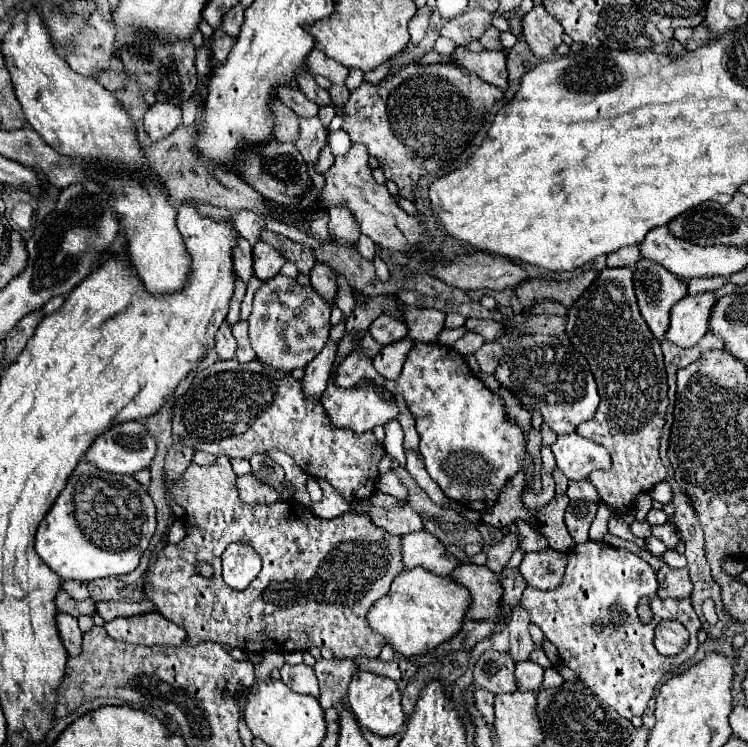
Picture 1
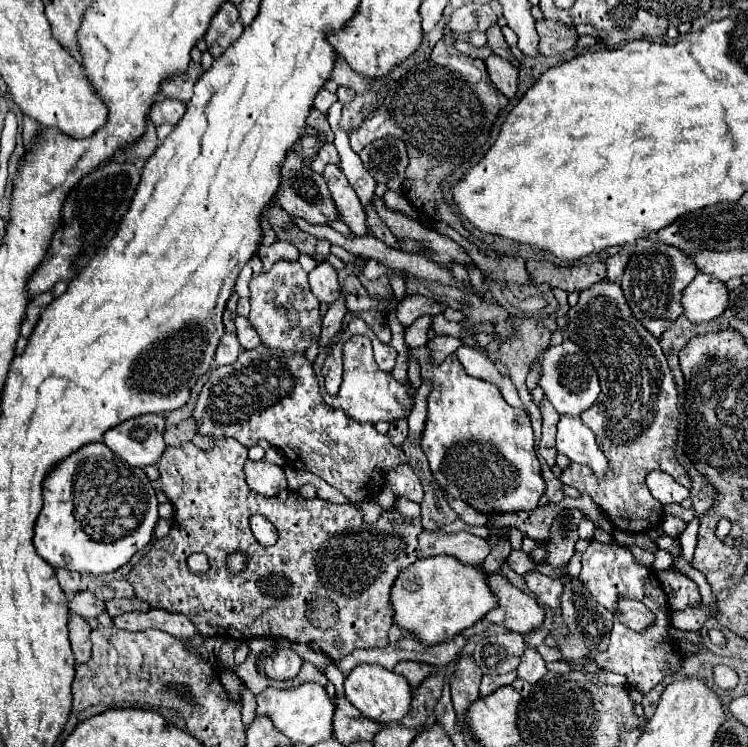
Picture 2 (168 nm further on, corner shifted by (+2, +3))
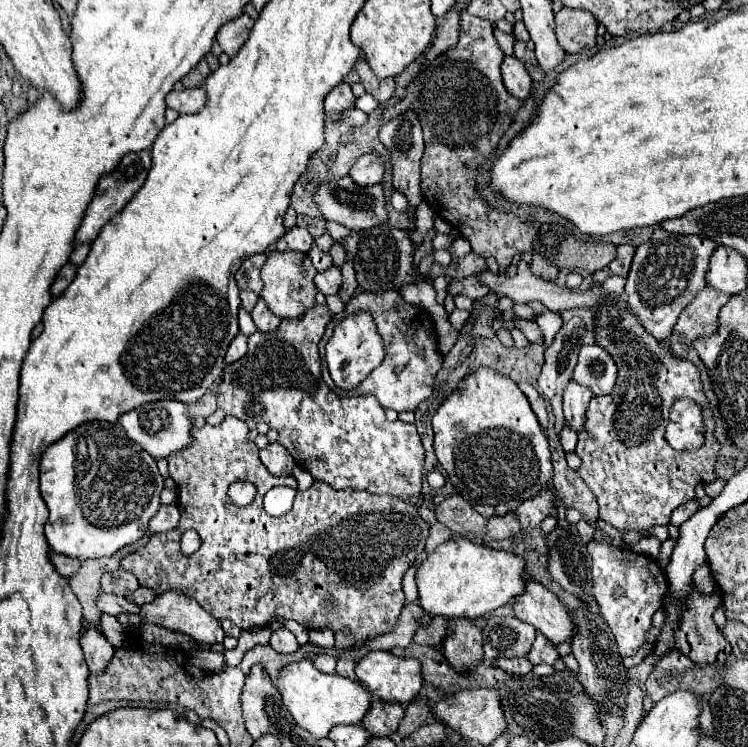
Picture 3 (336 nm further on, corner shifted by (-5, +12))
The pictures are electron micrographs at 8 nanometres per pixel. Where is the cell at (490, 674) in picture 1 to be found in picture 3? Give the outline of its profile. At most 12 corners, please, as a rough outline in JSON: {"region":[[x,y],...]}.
{"region":[[516,616],[482,628],[484,658],[526,656],[536,628]]}

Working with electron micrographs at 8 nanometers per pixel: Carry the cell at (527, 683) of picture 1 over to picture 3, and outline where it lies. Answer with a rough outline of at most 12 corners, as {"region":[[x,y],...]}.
{"region":[[538,632],[528,652],[532,664],[554,664],[556,646]]}

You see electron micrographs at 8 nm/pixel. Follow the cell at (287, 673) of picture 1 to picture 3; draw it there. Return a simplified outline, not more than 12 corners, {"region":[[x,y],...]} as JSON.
{"region":[[290,630],[272,632],[270,644],[278,652],[296,652],[298,642]]}

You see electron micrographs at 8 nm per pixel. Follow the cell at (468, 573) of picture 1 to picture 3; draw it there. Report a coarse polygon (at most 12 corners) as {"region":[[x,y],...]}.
{"region":[[538,582],[514,600],[514,616],[552,644],[570,642],[566,604]]}

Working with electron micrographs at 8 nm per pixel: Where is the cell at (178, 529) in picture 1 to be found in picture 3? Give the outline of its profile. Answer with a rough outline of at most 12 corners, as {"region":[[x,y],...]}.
{"region":[[160,506],[150,518],[150,532],[178,528],[180,512],[176,506]]}

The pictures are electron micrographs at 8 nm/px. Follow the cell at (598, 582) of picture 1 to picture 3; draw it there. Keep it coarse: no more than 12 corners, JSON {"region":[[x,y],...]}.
{"region":[[592,540],[594,600],[620,656],[644,646],[668,580],[656,560]]}

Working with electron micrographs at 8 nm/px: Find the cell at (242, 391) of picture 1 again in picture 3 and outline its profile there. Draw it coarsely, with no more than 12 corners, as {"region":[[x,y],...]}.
{"region":[[332,314],[248,336],[218,408],[334,488],[410,498],[424,448],[320,378]]}

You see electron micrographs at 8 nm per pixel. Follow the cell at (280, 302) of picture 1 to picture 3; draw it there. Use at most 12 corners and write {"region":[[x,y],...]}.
{"region":[[272,250],[262,298],[288,320],[316,304],[308,254]]}

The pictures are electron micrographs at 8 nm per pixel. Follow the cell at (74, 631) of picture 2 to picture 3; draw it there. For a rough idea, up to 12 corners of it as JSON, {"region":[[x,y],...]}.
{"region":[[96,628],[80,638],[90,674],[102,674],[116,648]]}

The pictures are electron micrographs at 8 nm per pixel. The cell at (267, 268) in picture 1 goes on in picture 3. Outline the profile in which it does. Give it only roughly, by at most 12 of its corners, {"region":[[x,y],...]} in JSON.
{"region":[[302,226],[286,230],[276,242],[278,250],[308,252],[314,244]]}

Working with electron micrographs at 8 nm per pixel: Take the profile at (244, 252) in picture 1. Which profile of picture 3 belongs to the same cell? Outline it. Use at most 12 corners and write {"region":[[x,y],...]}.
{"region":[[266,254],[250,256],[236,272],[240,290],[262,292],[260,268]]}

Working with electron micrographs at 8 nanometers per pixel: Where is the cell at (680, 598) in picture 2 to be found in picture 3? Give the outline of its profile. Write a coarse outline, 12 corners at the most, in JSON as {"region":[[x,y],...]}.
{"region":[[688,598],[676,650],[696,664],[728,662],[732,646],[712,614],[722,598]]}

